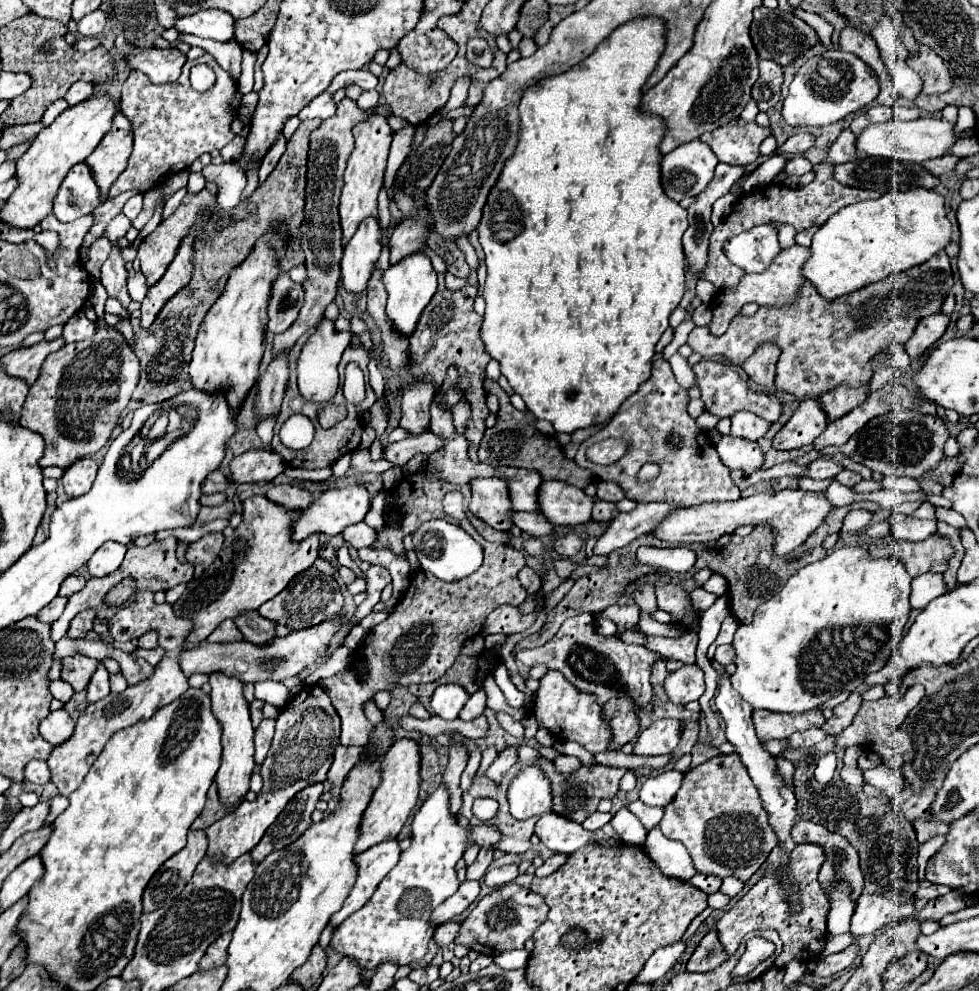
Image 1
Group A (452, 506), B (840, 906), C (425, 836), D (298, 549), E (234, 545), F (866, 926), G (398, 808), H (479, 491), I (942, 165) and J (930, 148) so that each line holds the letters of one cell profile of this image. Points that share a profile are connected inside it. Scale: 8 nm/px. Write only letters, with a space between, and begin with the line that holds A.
A
B
C
D E
F
G
H
I
J

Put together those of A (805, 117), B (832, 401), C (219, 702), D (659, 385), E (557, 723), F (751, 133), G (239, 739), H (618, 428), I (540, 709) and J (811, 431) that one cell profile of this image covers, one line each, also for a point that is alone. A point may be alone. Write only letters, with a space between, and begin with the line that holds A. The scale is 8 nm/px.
A
B
C G
D H
E I
F
J

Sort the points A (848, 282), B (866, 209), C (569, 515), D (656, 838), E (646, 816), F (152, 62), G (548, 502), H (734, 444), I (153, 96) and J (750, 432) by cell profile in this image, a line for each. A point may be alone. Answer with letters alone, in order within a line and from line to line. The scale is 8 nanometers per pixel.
A B
C G
D
E
F
H
I
J

